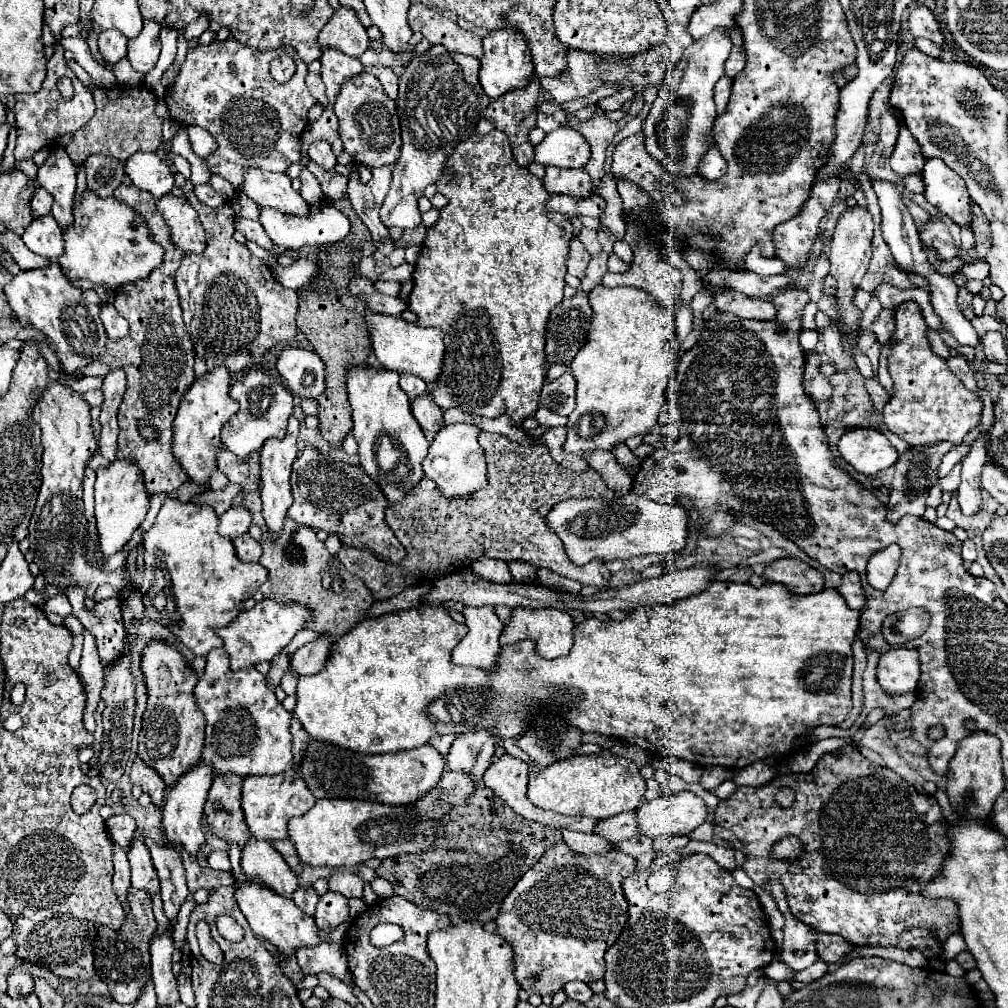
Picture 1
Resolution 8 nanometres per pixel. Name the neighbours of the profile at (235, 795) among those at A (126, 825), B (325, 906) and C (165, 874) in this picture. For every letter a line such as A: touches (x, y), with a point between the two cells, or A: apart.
A: apart
B: apart
C: apart

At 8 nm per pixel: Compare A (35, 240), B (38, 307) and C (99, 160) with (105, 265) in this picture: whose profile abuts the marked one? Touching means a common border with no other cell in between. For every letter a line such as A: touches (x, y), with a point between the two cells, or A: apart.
A: touches (63, 243)
B: touches (63, 270)
C: touches (98, 193)

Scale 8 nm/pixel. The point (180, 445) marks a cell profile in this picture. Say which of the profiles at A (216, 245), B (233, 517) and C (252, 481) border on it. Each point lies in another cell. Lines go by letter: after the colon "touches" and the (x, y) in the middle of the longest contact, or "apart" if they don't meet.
A: touches (225, 366)
B: apart
C: touches (217, 456)

